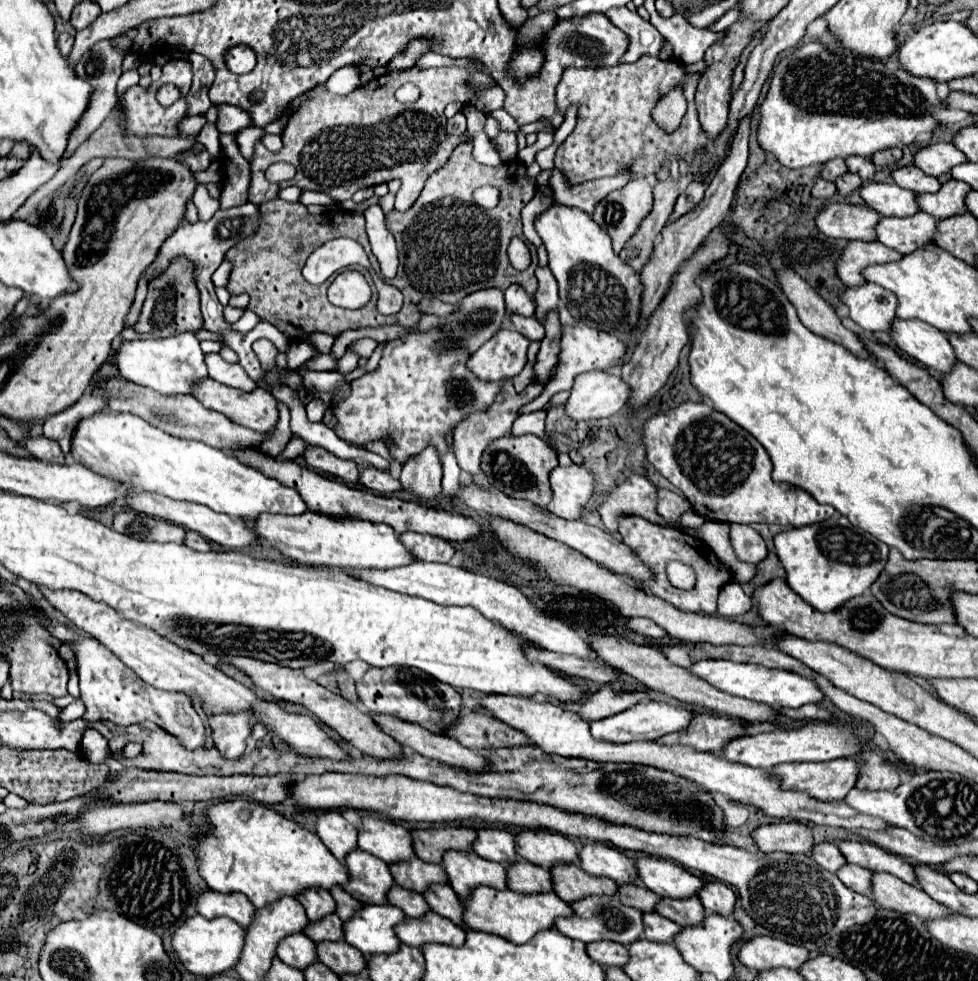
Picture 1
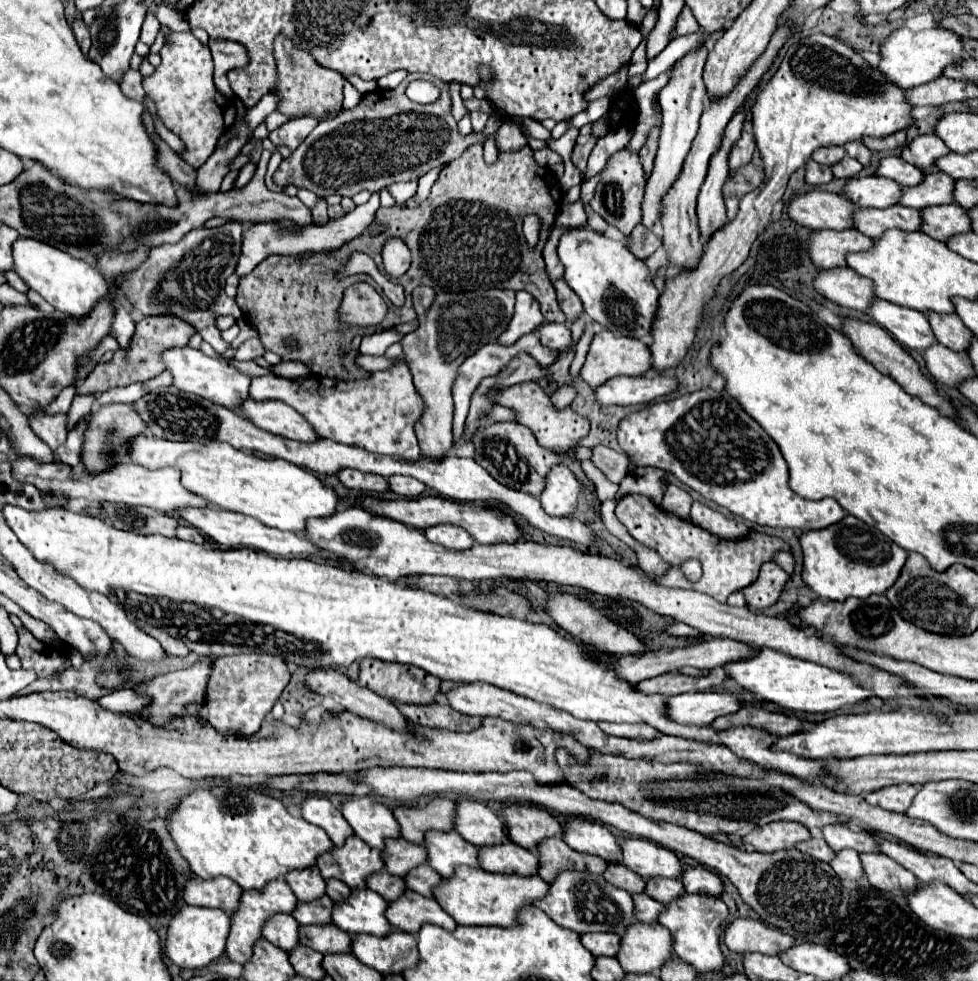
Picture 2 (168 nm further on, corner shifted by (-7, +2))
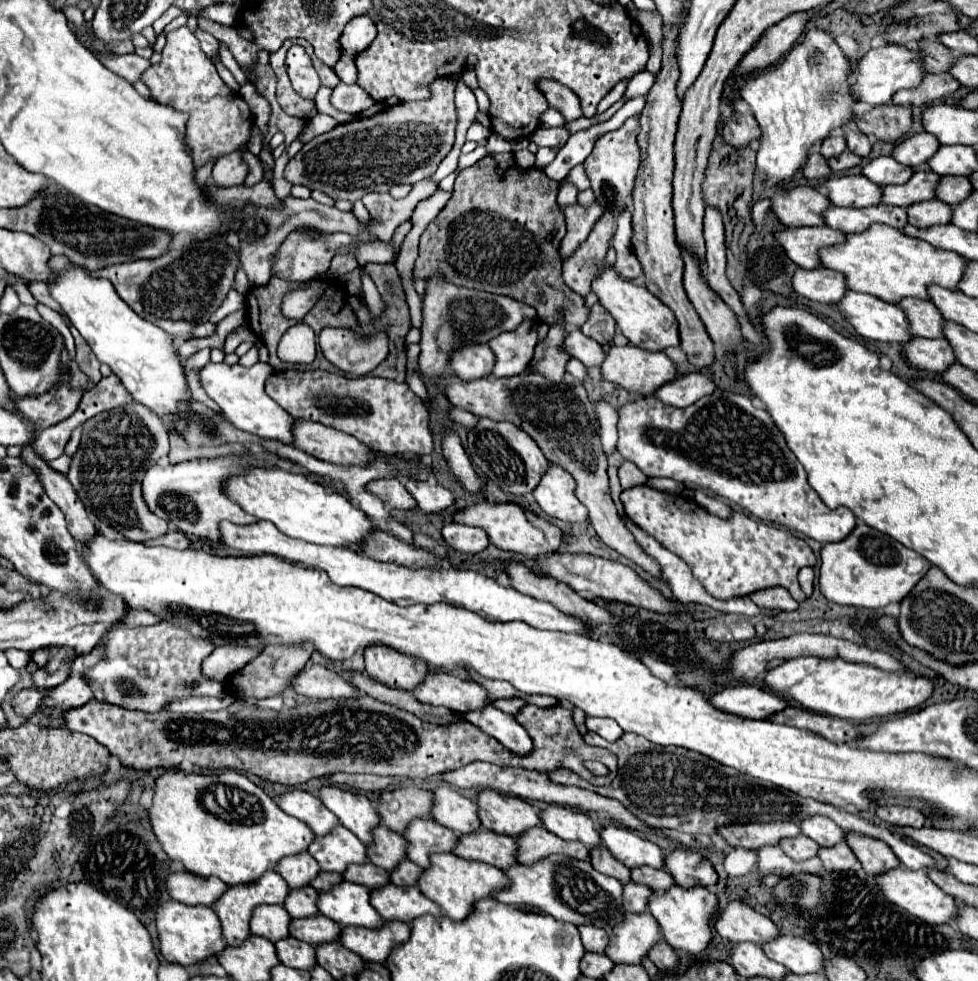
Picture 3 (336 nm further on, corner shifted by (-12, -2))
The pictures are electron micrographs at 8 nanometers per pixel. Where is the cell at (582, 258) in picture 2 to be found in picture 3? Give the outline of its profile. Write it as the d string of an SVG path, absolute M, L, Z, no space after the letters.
M602 266L598 270L598 276L592 280L592 290L598 294L598 300L602 302L602 306L614 316L622 334L634 346L650 350L650 352L660 352L660 350L666 350L668 346L680 344L678 322L672 310L666 304L662 304L654 294L650 294L646 288L636 286L628 280L622 280L614 268Z

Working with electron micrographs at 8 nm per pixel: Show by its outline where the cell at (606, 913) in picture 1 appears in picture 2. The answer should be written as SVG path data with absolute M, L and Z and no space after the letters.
M559 874L559 878L551 884L549 894L535 902L537 908L541 908L551 920L555 920L559 926L573 930L577 934L587 932L613 932L623 936L627 928L633 924L633 912L635 904L631 894L625 890L619 890L605 882L605 878L595 878L595 874Z

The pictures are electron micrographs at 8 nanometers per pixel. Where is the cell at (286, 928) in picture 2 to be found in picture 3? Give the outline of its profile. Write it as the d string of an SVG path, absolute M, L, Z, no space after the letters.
M260 904L252 912L250 932L268 938L270 942L278 942L288 936L288 922L292 918L278 904Z

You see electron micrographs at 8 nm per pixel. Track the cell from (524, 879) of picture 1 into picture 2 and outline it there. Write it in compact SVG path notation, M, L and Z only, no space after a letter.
M503 842L503 846L479 848L479 858L483 858L483 870L495 874L517 874L517 876L537 876L539 860L531 850L523 850L513 842Z

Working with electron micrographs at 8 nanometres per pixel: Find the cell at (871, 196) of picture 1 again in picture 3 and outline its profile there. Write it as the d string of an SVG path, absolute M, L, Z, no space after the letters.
M860 174L830 176L824 182L824 188L828 190L828 200L834 206L864 208L864 206L880 204L880 186Z

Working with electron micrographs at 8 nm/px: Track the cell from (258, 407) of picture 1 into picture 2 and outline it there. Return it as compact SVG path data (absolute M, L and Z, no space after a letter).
M247 398L239 408L239 414L251 420L255 426L291 440L313 442L319 436L311 430L311 424L291 406L279 400L253 400Z

